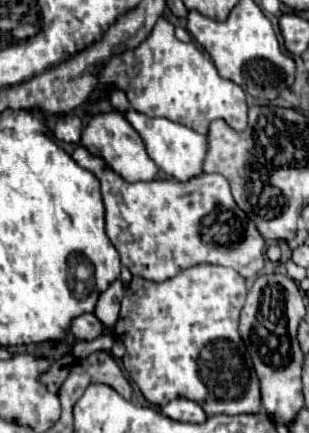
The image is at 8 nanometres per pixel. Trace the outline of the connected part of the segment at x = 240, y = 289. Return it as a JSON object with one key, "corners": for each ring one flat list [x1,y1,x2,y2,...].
{"corners":[[199,264,199,266,187,268,187,270,179,272,175,278,169,278,169,280,165,280,161,284,149,282,149,280,139,278,139,276,135,276,131,280,131,284,127,286,125,298,121,302,121,314,119,314,119,320,117,320,117,324,113,328,113,332,125,344,125,350,127,350,127,354,123,356,123,366,129,372,131,380,137,384,137,388,143,392,147,402,163,408,167,402,171,402,175,398,187,398,187,400,199,402,199,406,203,406,203,412,207,416,215,416,215,414,257,414,261,410,259,378,257,378,257,374,253,370,253,362,251,362,251,368,249,368,249,354,247,354,247,348,245,348,243,338,239,334,239,314,241,314,245,298,247,298,245,280,235,270,225,268,225,266,213,266,213,264]]}

